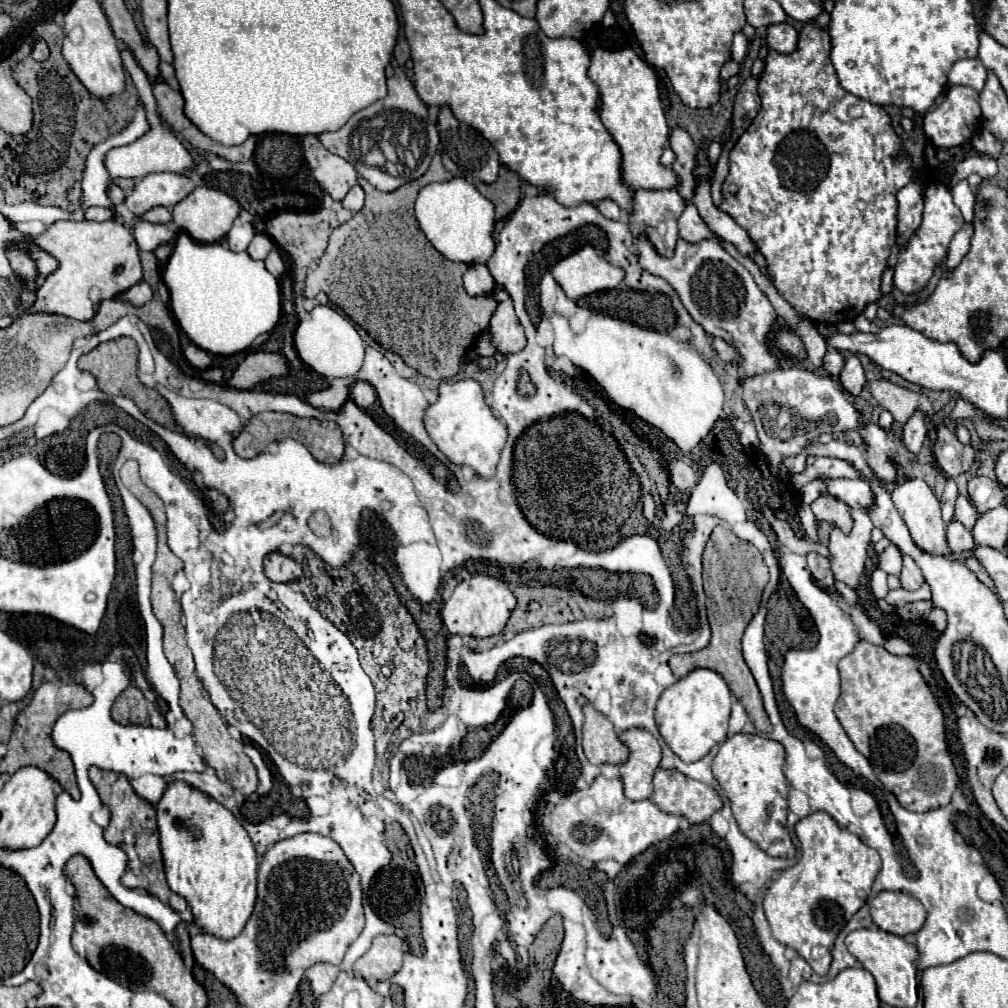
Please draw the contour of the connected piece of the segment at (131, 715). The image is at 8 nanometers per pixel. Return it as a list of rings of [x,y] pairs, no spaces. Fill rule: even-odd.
[[[130,683],[126,691],[114,701],[112,707],[112,719],[122,725],[148,725],[148,713],[146,713],[146,699],[142,691],[134,691],[136,685]]]

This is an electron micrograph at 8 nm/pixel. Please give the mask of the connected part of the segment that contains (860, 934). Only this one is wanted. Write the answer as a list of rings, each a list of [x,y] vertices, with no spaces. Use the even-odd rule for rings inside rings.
[[[858,929],[844,939],[848,951],[862,963],[866,971],[872,973],[878,987],[878,997],[882,1003],[892,1007],[914,1007],[918,1001],[914,979],[916,979],[916,959],[918,951],[914,945],[906,943],[902,937],[880,931],[880,929]]]

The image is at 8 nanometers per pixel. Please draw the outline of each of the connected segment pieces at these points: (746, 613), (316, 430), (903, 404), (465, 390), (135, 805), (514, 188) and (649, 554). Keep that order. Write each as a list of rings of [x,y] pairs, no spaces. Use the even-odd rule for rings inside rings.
[[[718,525],[704,549],[704,591],[708,597],[706,603],[710,607],[710,627],[712,627],[710,645],[696,653],[670,657],[672,673],[678,679],[688,675],[694,669],[700,669],[700,667],[716,671],[728,683],[732,695],[742,703],[742,707],[750,715],[750,721],[762,733],[772,731],[772,725],[766,715],[758,685],[754,683],[754,677],[742,657],[740,639],[742,639],[746,625],[758,611],[762,589],[766,587],[766,583],[768,583],[768,569],[762,561],[762,553],[754,545],[738,539],[726,527]]]
[[[260,413],[254,415],[248,425],[244,427],[244,431],[238,435],[238,439],[234,441],[234,449],[240,457],[256,457],[260,455],[260,451],[272,443],[272,441],[280,441],[292,437],[298,443],[302,443],[316,461],[322,463],[338,463],[344,455],[344,435],[340,431],[340,427],[334,421],[320,421],[320,419],[300,419],[296,415],[290,413]]]
[[[886,379],[882,381],[874,381],[874,383],[868,383],[874,399],[884,407],[888,409],[894,419],[898,423],[906,423],[910,419],[910,415],[914,415],[914,411],[922,411],[926,419],[932,419],[934,415],[934,409],[932,409],[932,403],[928,401],[926,395],[920,395],[920,393],[914,393],[904,387],[898,387]]]
[[[474,379],[462,381],[442,381],[438,387],[438,401],[426,409],[424,427],[436,447],[454,463],[468,465],[476,475],[490,479],[496,473],[500,451],[506,445],[508,431],[506,425],[496,419],[490,407],[484,403],[482,387]]]
[[[98,767],[90,769],[90,781],[96,787],[100,799],[104,805],[108,805],[112,819],[110,825],[104,829],[104,839],[112,845],[118,845],[126,851],[128,855],[128,869],[126,875],[122,877],[122,883],[130,889],[146,889],[148,893],[156,895],[158,899],[162,899],[162,903],[174,907],[174,911],[184,911],[186,909],[186,899],[172,893],[166,877],[164,877],[164,865],[162,865],[162,855],[160,855],[160,841],[158,841],[158,827],[156,827],[156,809],[146,803],[144,799],[140,799],[128,777],[122,773],[114,773],[114,771],[102,771]]]
[[[502,167],[496,183],[492,185],[480,183],[480,193],[494,203],[496,221],[498,221],[516,209],[520,201],[520,177],[516,177],[516,173],[510,171],[508,167]]]
[[[650,535],[628,537],[618,547],[594,555],[596,555],[594,561],[596,569],[650,575],[656,591],[660,593],[660,601],[664,601],[664,589],[672,587],[672,603],[674,603],[674,583],[670,577],[670,569],[660,553],[658,543]]]

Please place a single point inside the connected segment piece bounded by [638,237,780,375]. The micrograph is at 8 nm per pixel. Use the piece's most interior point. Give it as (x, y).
(719, 293)

